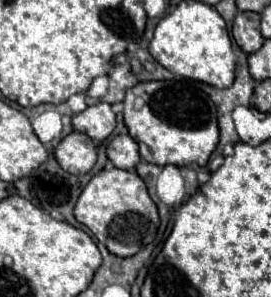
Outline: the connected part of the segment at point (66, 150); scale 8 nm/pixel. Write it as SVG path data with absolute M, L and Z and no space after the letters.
M72 131L58 143L58 147L54 149L54 157L60 167L64 167L64 171L72 175L84 175L96 163L96 147L88 135Z

